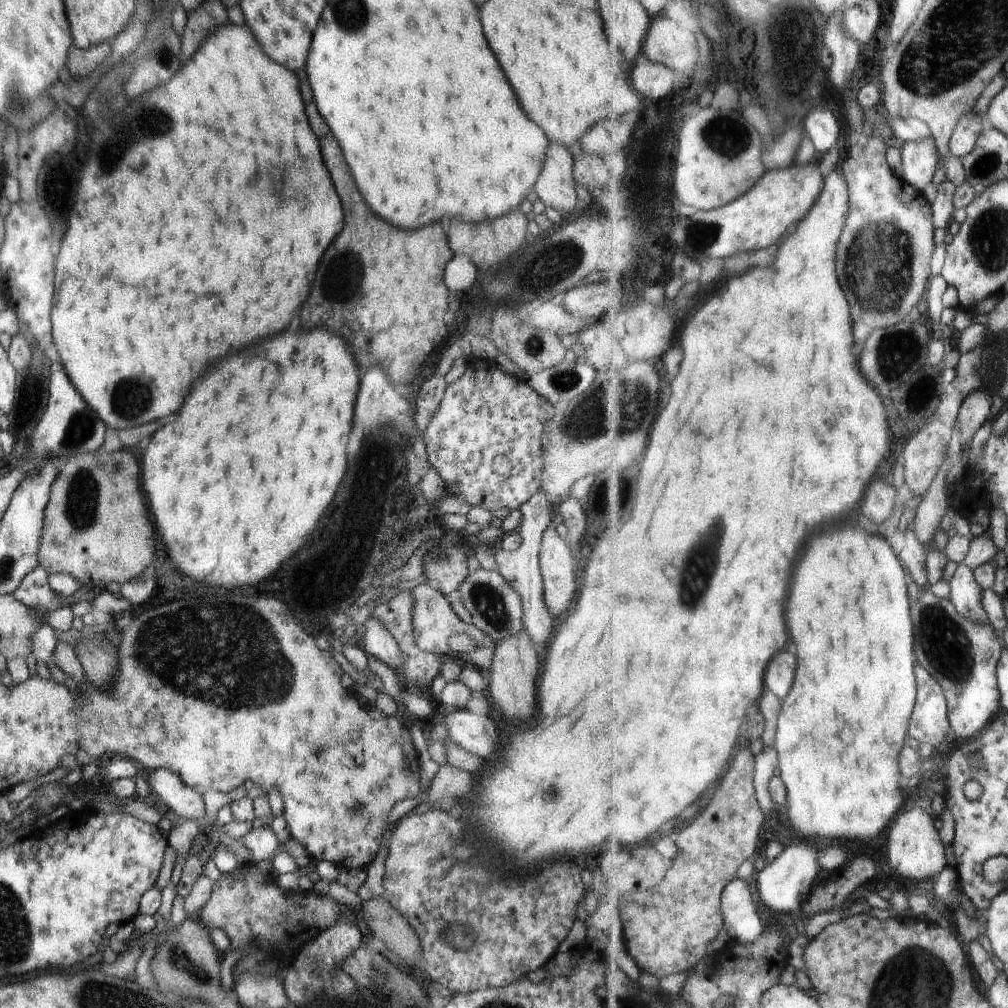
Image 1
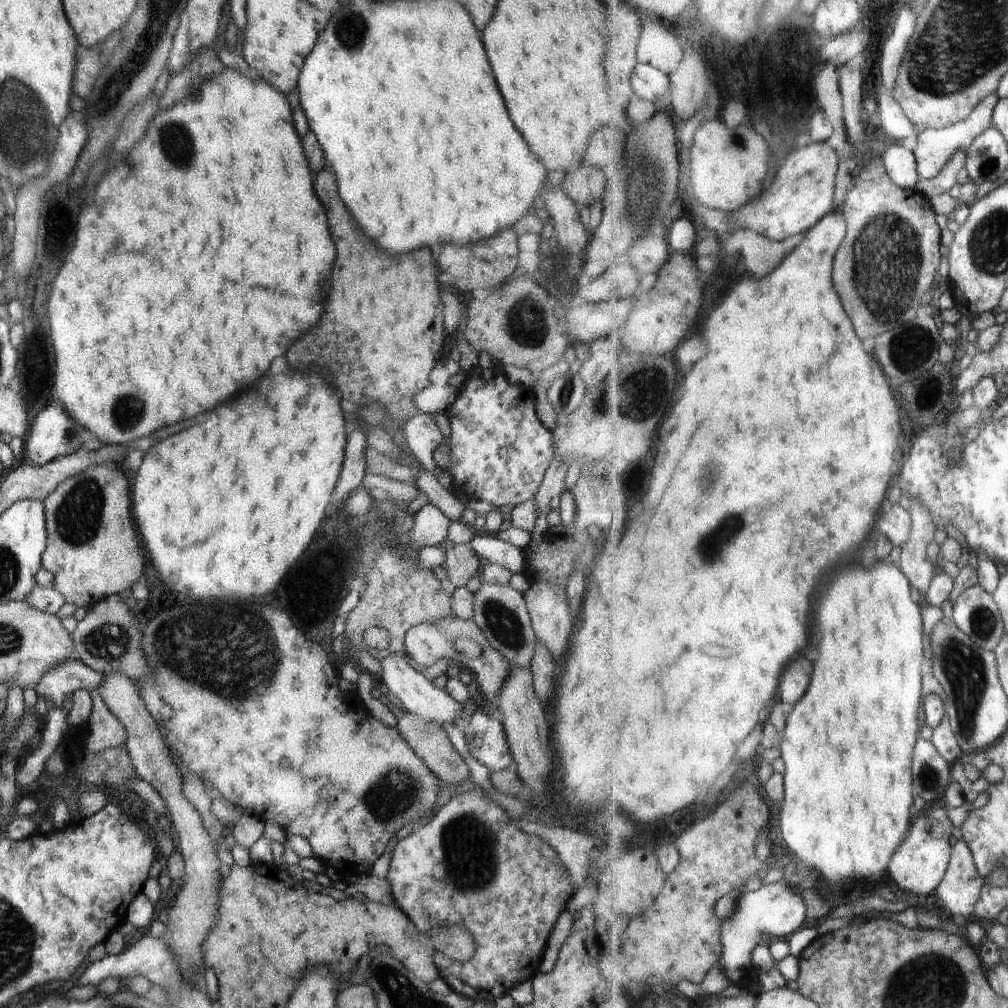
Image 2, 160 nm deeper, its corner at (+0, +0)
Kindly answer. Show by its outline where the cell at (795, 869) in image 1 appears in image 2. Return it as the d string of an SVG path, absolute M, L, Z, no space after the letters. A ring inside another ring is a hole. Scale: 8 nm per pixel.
M782 882L773 885L763 885L757 891L743 891L739 898L736 910L723 920L722 936L725 944L725 952L721 960L721 966L726 976L731 980L731 985L742 986L746 976L752 972L754 962L754 950L763 941L771 943L777 939L790 939L798 932L806 918L808 908L804 898L790 885Z

